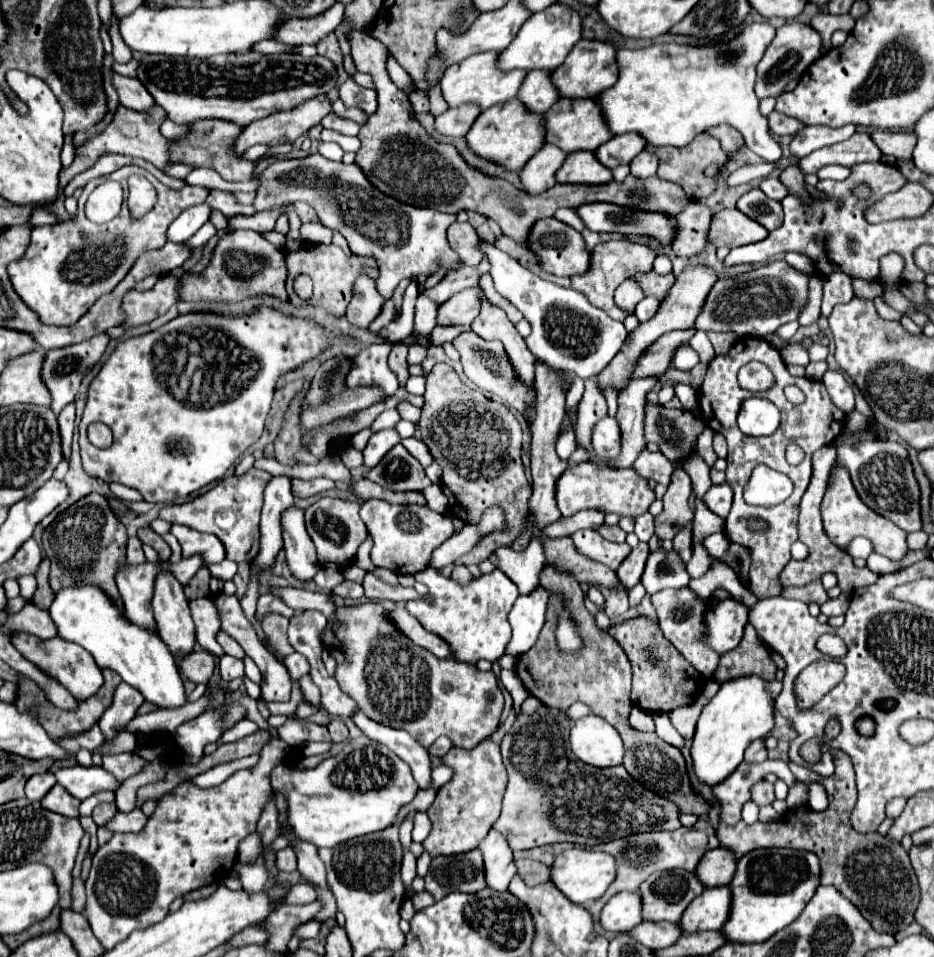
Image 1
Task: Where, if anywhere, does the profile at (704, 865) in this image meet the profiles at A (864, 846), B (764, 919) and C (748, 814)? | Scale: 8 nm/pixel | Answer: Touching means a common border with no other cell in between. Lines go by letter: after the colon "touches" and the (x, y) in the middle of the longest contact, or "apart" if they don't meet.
A: touches (731, 849)
B: touches (735, 871)
C: apart

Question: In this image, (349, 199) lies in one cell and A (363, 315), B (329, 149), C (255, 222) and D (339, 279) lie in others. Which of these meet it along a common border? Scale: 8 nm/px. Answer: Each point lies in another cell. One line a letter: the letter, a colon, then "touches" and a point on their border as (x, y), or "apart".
A: touches (378, 291)
B: touches (328, 158)
C: touches (270, 209)
D: touches (373, 259)

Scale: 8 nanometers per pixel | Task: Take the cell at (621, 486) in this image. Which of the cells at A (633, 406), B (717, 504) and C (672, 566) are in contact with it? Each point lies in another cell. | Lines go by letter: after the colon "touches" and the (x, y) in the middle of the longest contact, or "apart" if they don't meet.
A: touches (618, 467)
B: apart
C: apart

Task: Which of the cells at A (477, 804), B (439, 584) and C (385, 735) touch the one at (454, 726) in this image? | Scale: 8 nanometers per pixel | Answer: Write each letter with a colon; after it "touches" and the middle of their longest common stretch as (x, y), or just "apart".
A: touches (472, 747)
B: touches (463, 661)
C: touches (392, 727)

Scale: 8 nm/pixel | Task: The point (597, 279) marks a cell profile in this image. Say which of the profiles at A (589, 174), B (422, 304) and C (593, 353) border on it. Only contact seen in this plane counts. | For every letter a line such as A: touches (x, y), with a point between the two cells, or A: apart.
A: apart
B: apart
C: touches (595, 305)

